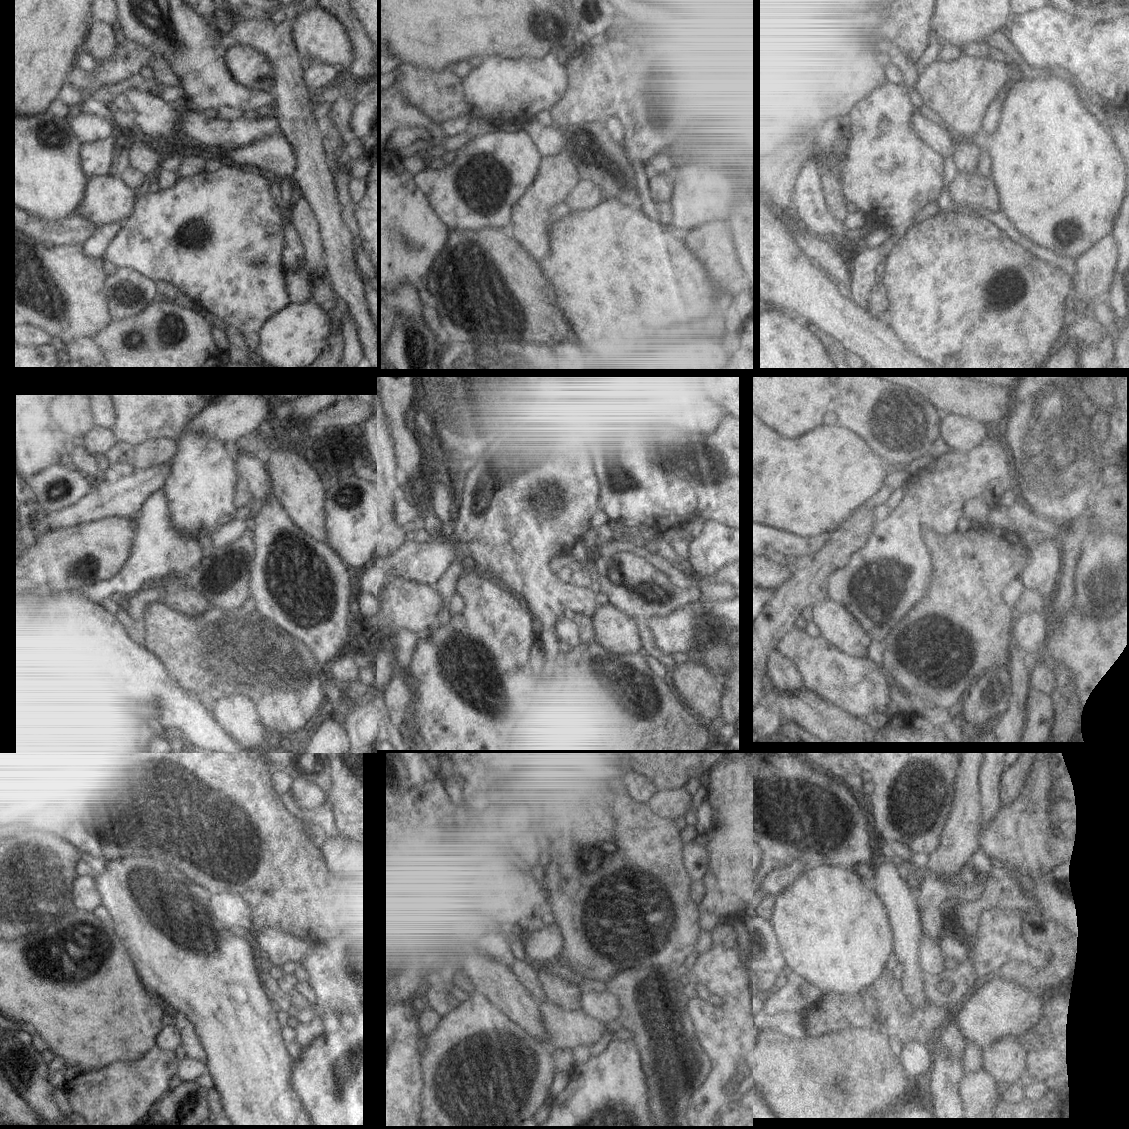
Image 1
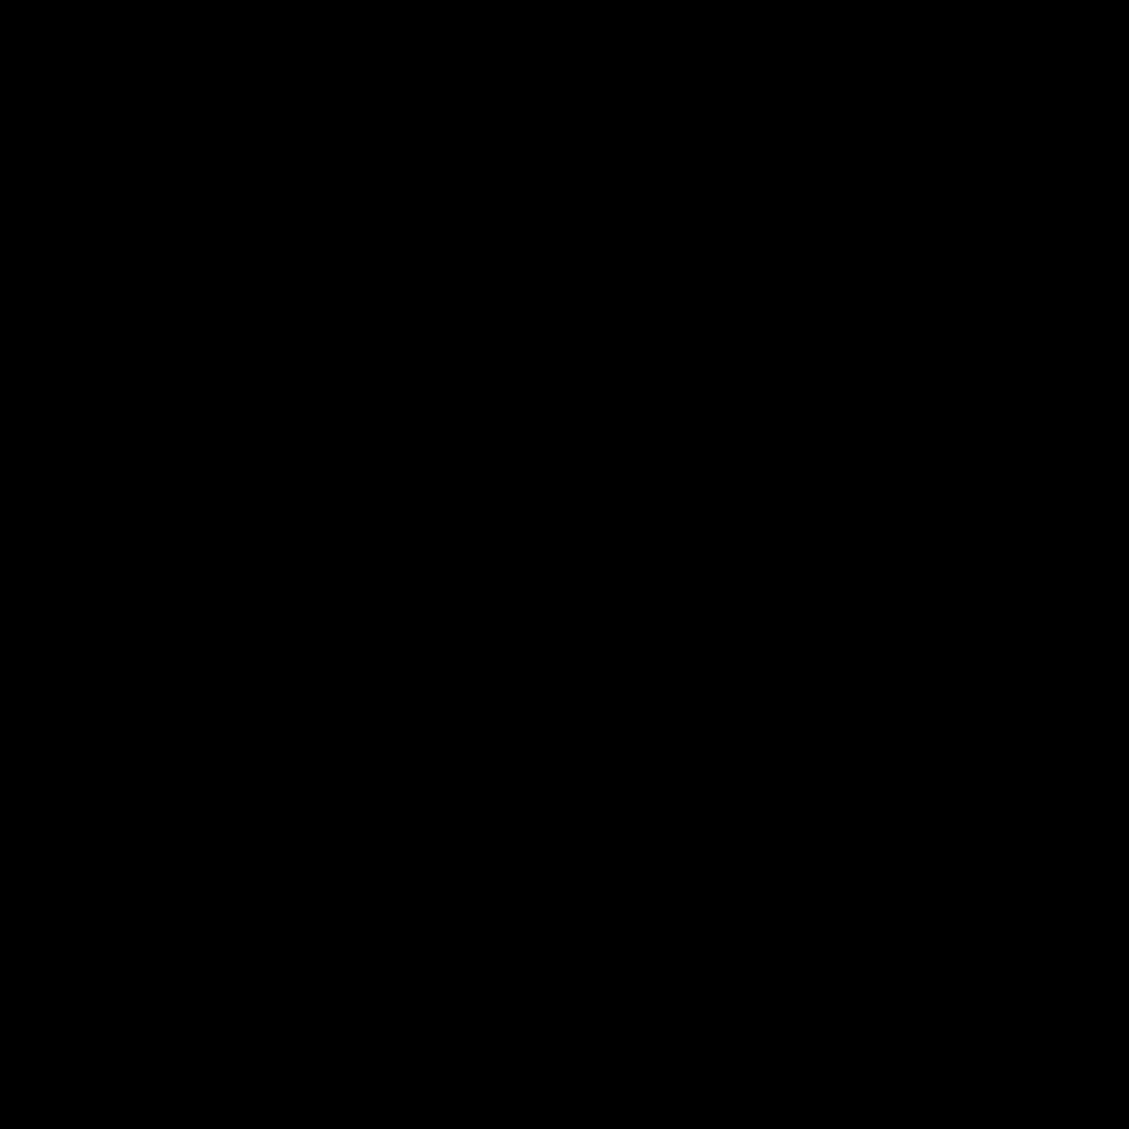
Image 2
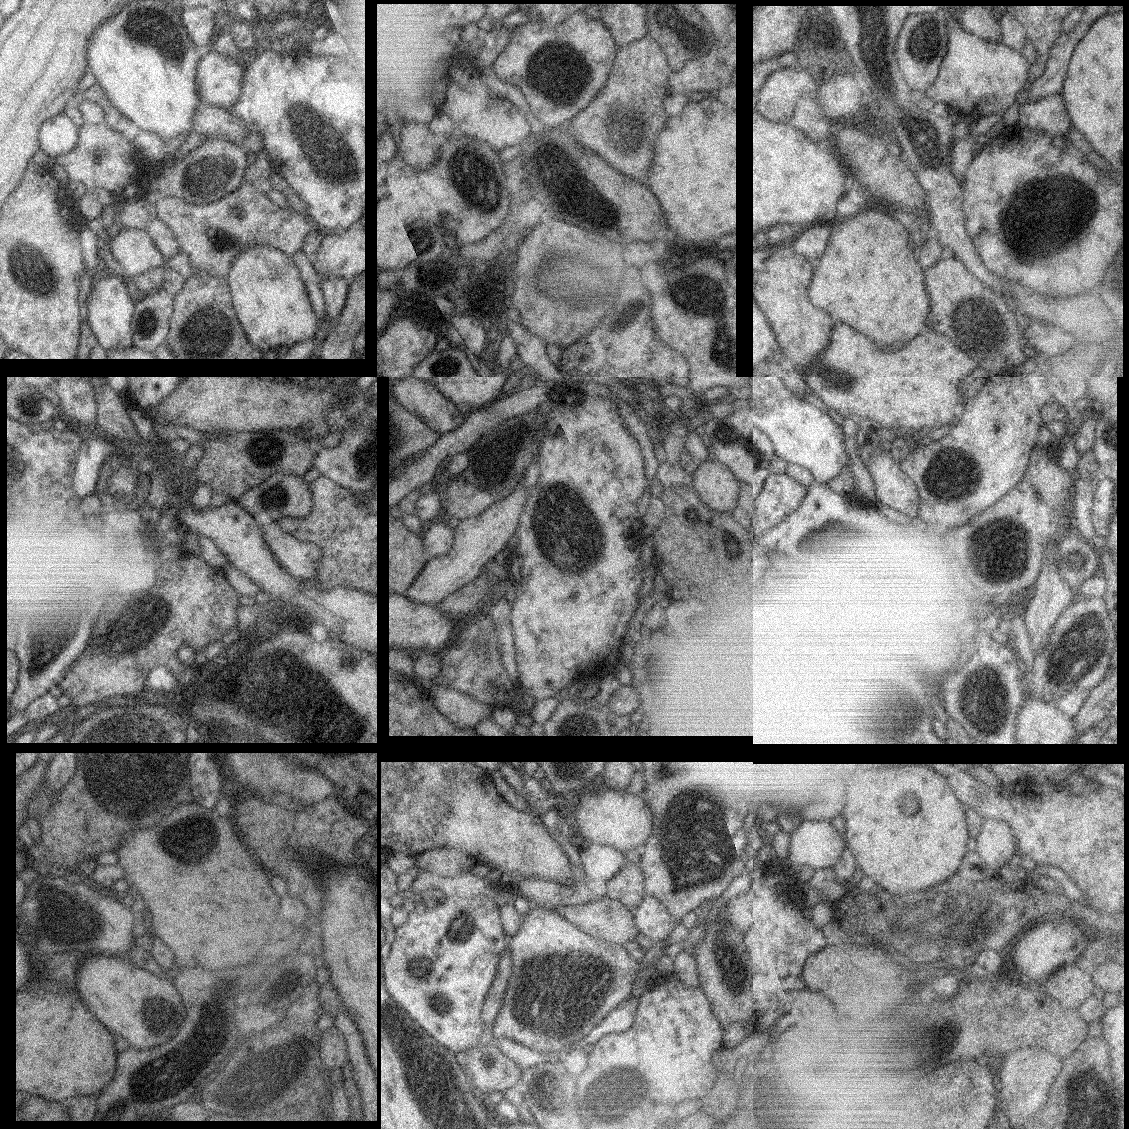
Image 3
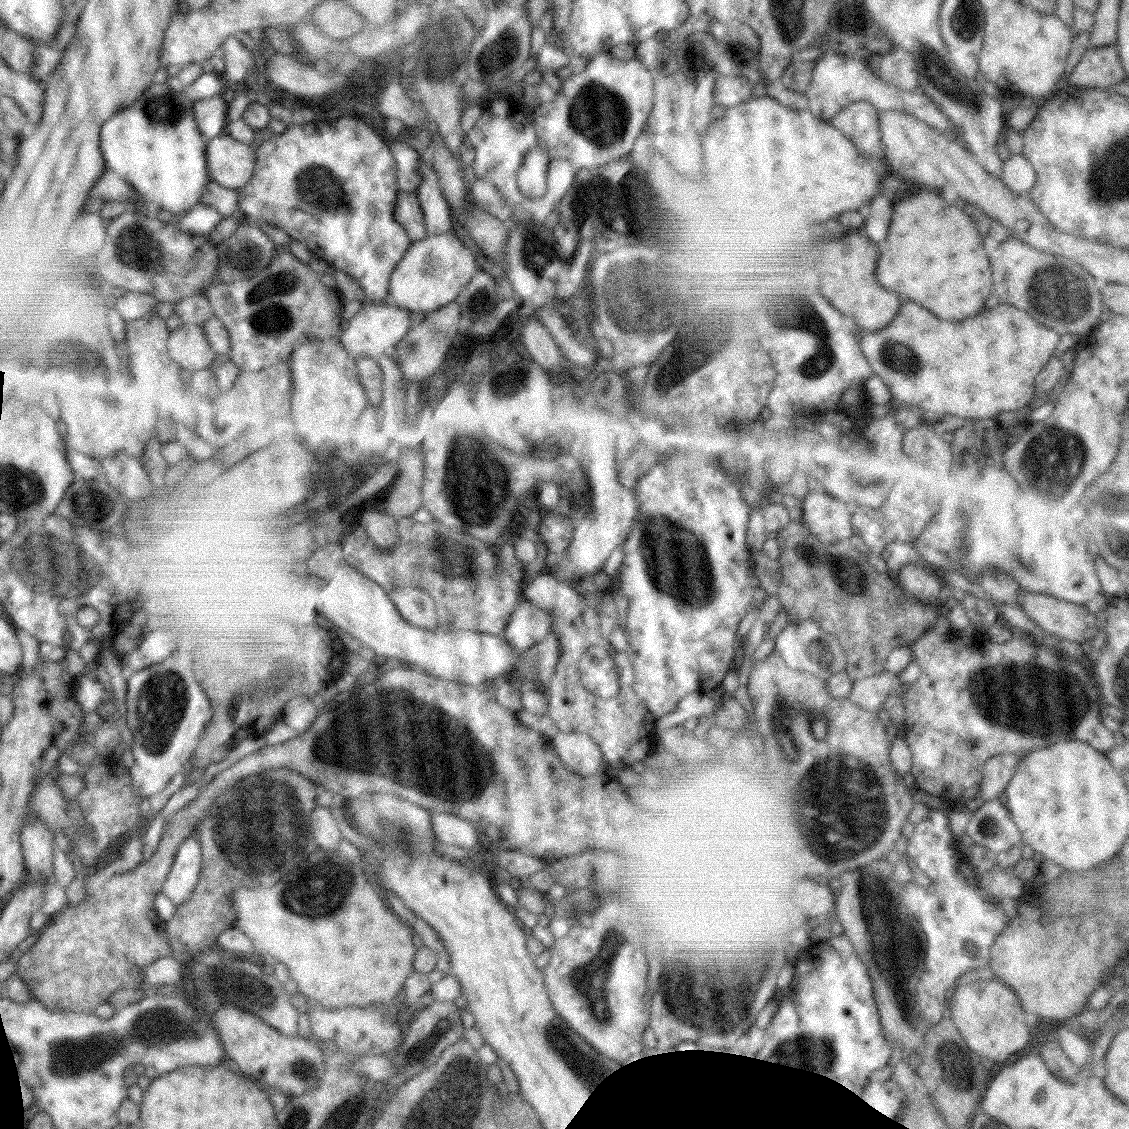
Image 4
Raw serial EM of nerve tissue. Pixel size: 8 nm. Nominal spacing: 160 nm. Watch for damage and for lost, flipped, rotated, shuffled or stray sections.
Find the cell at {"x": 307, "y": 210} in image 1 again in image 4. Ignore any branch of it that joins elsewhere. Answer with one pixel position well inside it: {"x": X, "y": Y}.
{"x": 437, "y": 214}

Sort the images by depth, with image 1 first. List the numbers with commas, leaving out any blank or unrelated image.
1, 4, 3

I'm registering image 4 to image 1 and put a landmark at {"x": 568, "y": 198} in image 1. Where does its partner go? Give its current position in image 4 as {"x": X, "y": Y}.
{"x": 704, "y": 96}

